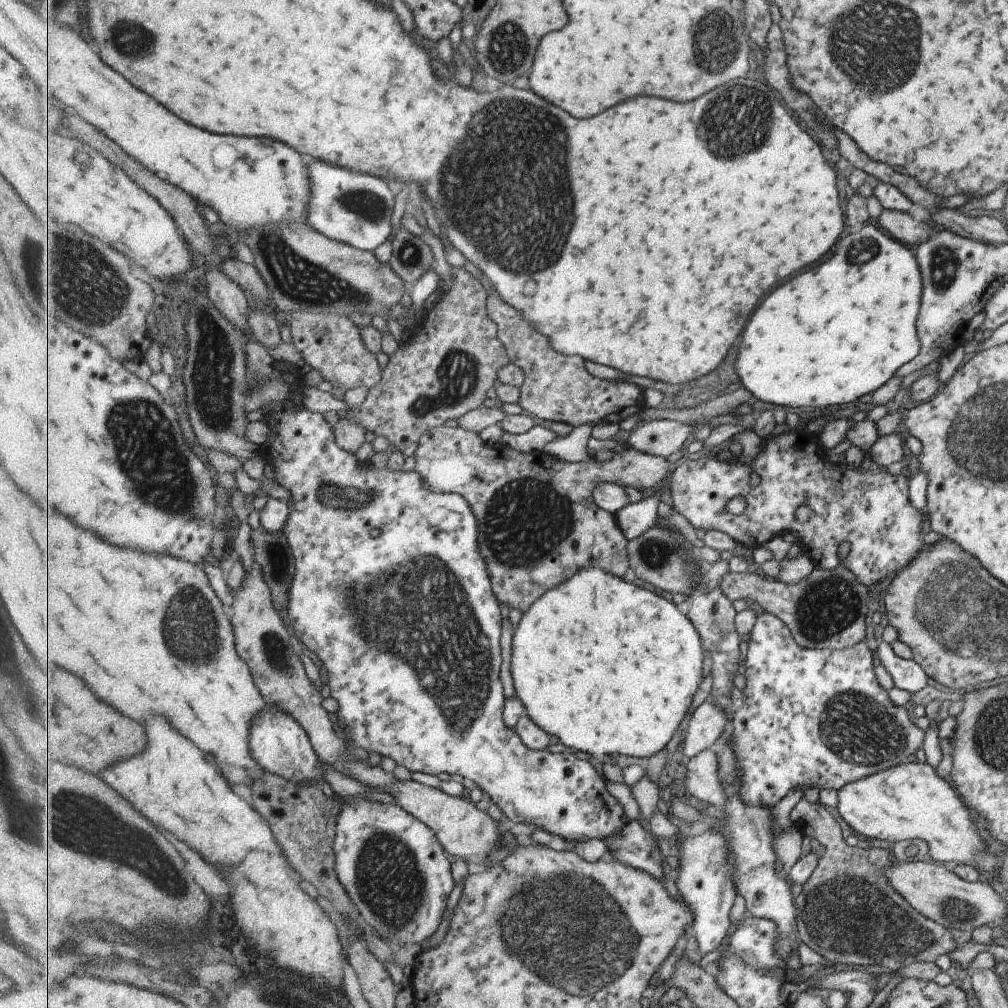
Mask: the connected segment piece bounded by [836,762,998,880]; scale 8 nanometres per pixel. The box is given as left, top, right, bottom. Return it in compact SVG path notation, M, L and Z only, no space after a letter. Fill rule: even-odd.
M904 762L900 764L900 766L894 766L894 768L888 768L888 770L884 770L884 772L876 772L876 774L870 774L870 776L864 776L861 780L854 780L854 783L846 784L845 788L842 790L838 790L838 805L836 807L839 814L842 816L844 821L850 825L854 831L860 833L860 835L864 835L868 839L871 840L885 840L888 842L898 842L903 840L912 840L912 839L920 839L924 840L926 844L928 844L929 856L940 864L945 864L947 862L952 862L952 864L968 864L969 866L974 866L977 870L980 870L988 880L998 880L996 878L996 874L998 874L998 856L990 850L986 850L986 846L988 846L987 836L984 832L980 832L975 826L975 822L973 821L973 815L970 810L966 808L966 804L962 802L962 798L958 796L958 792L954 790L954 787L949 783L947 778L940 778L938 774L934 771L934 768L931 768L927 763L920 764L918 762Z

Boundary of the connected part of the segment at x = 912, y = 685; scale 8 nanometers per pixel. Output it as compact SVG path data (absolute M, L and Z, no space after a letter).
M883 641L877 646L874 654L880 664L886 668L886 672L890 674L894 687L913 693L924 690L926 685L931 683L926 672L913 659L898 658L891 644Z

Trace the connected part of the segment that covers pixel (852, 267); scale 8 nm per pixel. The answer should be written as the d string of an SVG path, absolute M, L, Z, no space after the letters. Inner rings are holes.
M870 224L859 230L853 230L850 236L842 238L842 244L838 244L836 252L828 260L802 272L794 280L786 282L782 288L774 290L766 298L762 308L758 308L756 316L752 318L752 322L744 334L742 352L738 358L738 376L744 382L746 390L754 398L784 407L806 408L810 406L810 408L837 409L837 406L842 406L842 404L858 401L858 398L864 394L872 395L878 388L884 386L890 378L894 377L894 372L897 372L898 368L911 362L920 353L920 340L916 330L916 320L921 308L920 296L922 296L922 272L918 268L914 252L909 247L888 236L888 234L880 232L880 228L874 228Z

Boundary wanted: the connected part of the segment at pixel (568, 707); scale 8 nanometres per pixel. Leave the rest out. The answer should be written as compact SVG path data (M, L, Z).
M590 566L572 576L568 582L546 592L533 608L523 612L522 619L518 624L513 638L513 661L511 662L511 672L515 681L517 695L524 702L529 716L542 729L550 735L555 735L561 739L566 747L573 749L579 755L592 757L602 756L608 760L613 760L616 756L634 756L634 758L654 758L658 752L668 748L672 738L678 734L682 722L686 720L688 712L692 710L694 696L700 690L704 682L704 656L705 640L701 637L700 630L690 620L689 616L684 616L676 602L670 602L668 598L661 596L660 591L648 590L642 586L633 584L632 579L624 579L600 566Z

